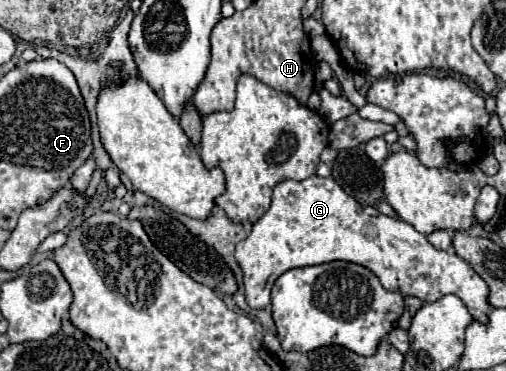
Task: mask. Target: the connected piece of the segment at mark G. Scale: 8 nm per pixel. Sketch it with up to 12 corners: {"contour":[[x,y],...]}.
{"contour":[[332,176],[284,180],[236,244],[246,302],[284,272],[344,260],[386,290],[456,294],[488,320],[488,284]]}

